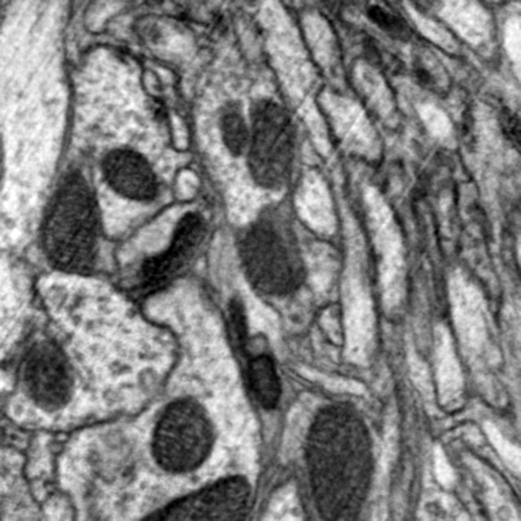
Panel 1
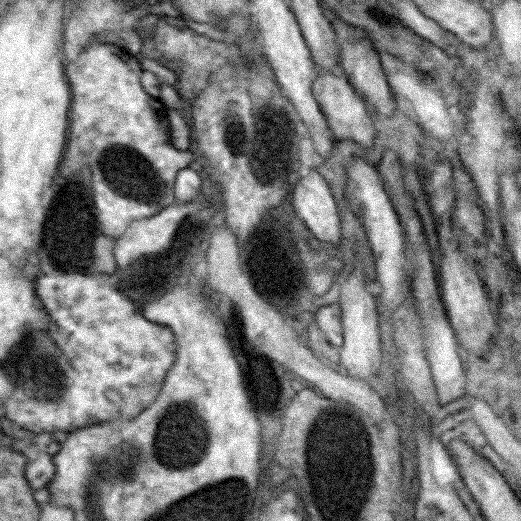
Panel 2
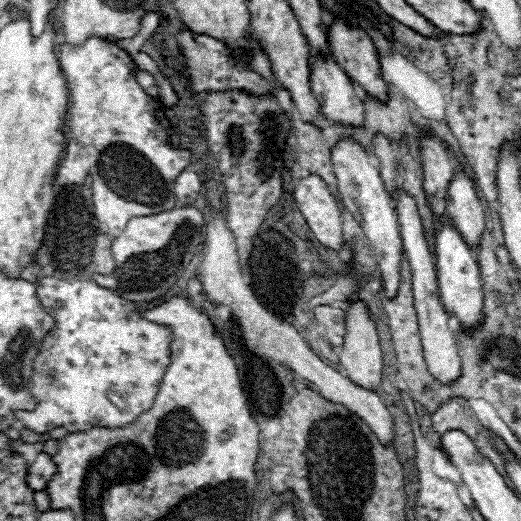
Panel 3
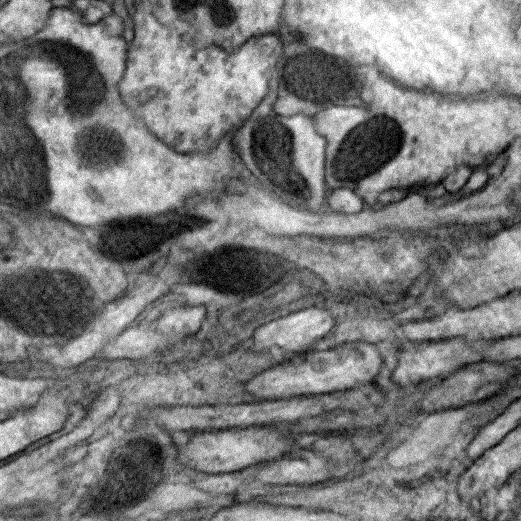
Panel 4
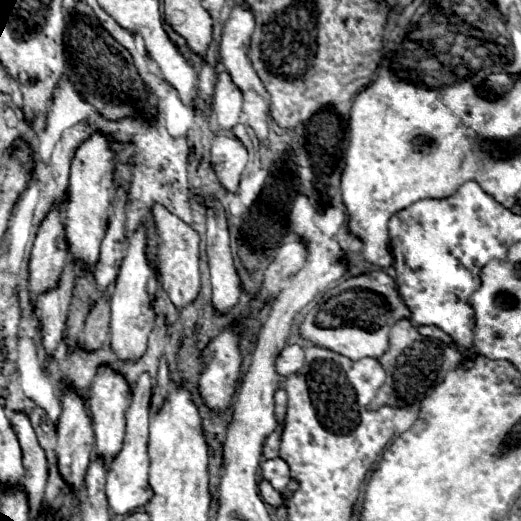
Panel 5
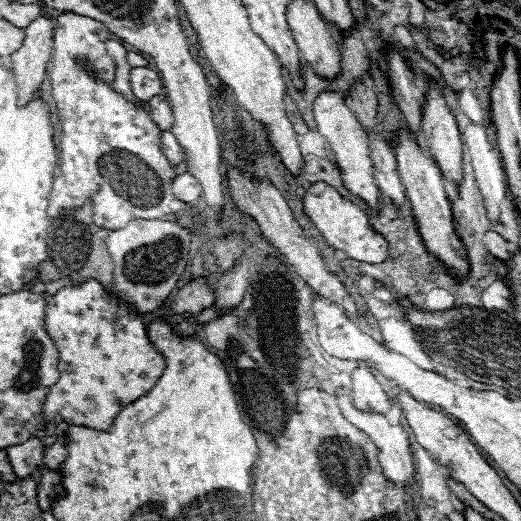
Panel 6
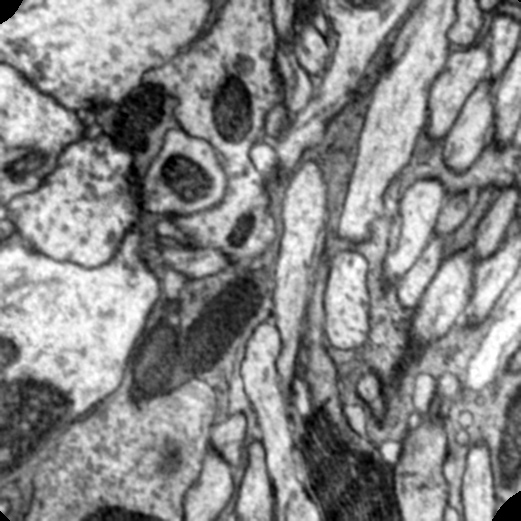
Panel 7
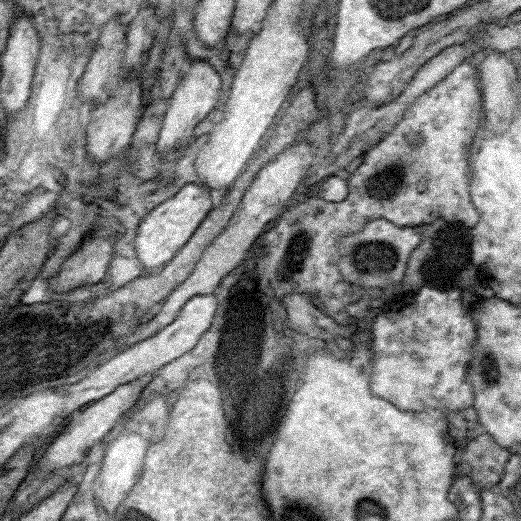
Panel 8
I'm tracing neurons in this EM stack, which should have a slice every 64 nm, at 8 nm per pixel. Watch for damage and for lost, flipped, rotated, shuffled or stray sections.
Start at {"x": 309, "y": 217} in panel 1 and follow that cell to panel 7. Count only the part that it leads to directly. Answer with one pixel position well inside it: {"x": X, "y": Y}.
{"x": 347, "y": 306}

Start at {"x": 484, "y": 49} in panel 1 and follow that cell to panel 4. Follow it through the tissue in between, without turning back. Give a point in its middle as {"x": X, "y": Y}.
{"x": 493, "y": 469}

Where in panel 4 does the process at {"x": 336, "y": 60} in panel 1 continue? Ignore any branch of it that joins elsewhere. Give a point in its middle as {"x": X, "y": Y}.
{"x": 516, "y": 349}

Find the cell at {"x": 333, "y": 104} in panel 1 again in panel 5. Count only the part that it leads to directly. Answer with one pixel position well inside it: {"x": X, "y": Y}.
{"x": 109, "y": 401}

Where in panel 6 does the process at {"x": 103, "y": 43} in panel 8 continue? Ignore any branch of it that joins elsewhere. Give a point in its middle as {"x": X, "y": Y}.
{"x": 443, "y": 141}

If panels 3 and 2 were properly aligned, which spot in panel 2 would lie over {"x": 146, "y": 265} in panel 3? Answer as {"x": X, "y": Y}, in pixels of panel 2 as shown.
{"x": 146, "y": 265}

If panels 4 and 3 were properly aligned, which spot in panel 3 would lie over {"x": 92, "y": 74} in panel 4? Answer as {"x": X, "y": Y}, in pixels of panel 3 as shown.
{"x": 107, "y": 459}

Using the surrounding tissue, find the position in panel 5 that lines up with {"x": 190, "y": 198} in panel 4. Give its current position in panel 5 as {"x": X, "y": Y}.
{"x": 343, "y": 214}

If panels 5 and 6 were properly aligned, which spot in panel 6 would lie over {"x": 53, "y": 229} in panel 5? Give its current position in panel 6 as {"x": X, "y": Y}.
{"x": 457, "y": 187}

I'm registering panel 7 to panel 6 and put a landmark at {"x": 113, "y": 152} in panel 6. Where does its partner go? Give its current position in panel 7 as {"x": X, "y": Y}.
{"x": 240, "y": 79}

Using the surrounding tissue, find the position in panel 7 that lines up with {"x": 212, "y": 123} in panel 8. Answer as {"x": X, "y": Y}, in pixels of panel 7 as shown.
{"x": 394, "y": 202}

